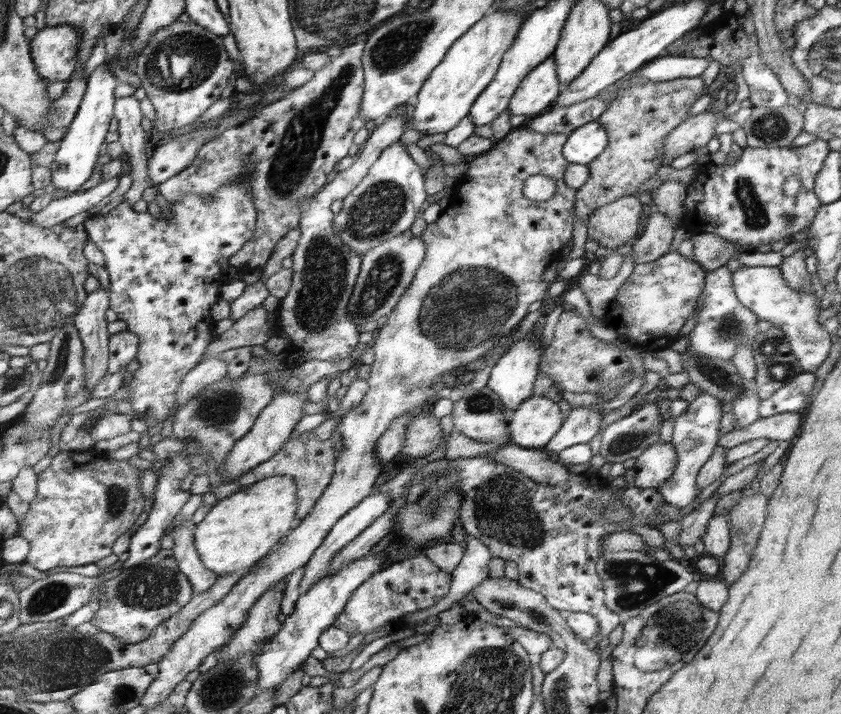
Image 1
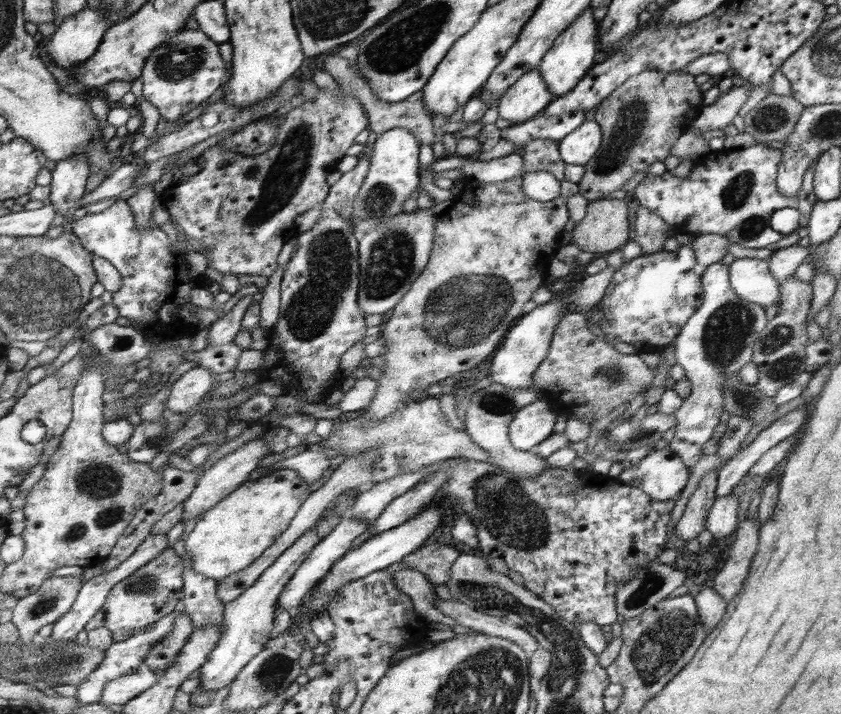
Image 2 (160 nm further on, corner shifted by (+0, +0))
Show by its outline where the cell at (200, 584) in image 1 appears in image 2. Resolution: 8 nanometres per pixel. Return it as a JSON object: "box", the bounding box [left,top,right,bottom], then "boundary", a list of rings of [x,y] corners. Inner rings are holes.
{"box":[180,553,225,626],"boundary":[[[188,553],[182,556],[186,563],[184,572],[184,589],[180,600],[181,609],[190,617],[196,626],[218,624],[223,620],[225,604],[219,600],[217,581],[206,578],[191,569],[191,558]]]}

